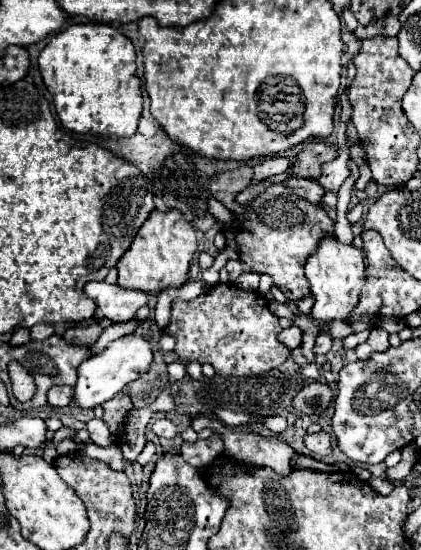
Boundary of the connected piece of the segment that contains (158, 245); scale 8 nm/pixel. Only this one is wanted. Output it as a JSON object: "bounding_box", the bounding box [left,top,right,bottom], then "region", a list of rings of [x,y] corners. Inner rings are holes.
{"bounding_box":[117,210,197,294],"region":[[[153,210],[139,228],[139,234],[135,236],[133,244],[129,246],[127,254],[117,262],[119,272],[119,286],[153,292],[159,294],[165,288],[179,288],[187,280],[189,264],[193,260],[193,254],[197,252],[197,238],[193,226],[183,218],[179,210],[167,210],[159,212]]]}

